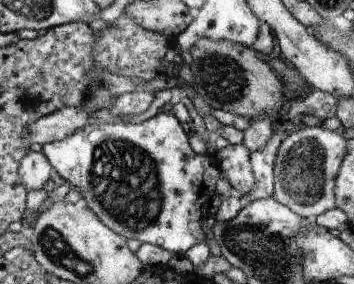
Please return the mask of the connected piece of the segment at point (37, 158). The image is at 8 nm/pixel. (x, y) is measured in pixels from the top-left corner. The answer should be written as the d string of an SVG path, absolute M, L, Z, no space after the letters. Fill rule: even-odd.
M34 147L19 163L19 176L28 190L44 187L48 183L52 166L46 156Z

